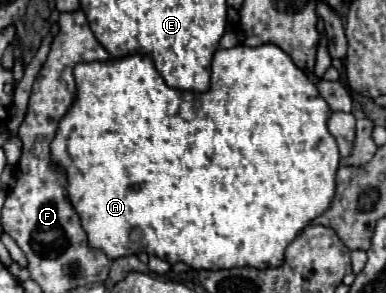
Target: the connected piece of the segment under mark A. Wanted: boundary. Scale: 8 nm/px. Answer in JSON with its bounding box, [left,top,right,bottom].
[52,44,340,270]

